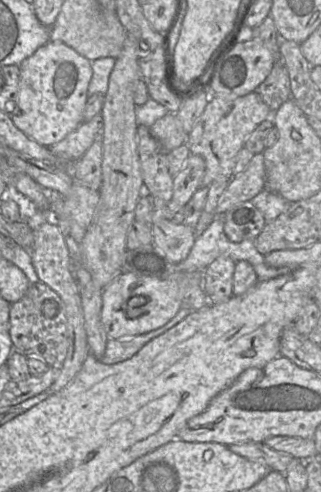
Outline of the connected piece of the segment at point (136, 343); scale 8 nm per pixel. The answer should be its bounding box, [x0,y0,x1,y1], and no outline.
[100,307,192,364]

